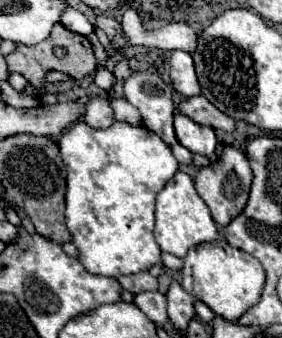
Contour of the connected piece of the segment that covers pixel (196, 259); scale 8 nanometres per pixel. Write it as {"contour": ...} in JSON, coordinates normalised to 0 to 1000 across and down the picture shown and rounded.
{"contour":[[[773,707],[709,719],[667,743],[652,760],[652,790],[638,802],[638,837],[681,879],[730,896],[787,944],[844,950],[894,902],[908,902],[908,891],[922,891],[936,849],[936,796],[908,760]]]}

